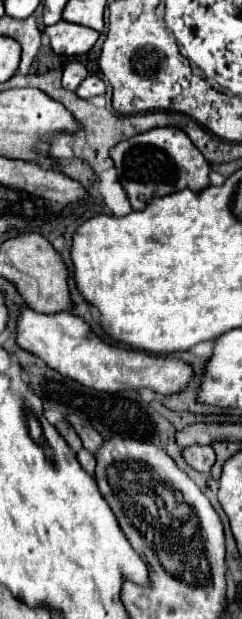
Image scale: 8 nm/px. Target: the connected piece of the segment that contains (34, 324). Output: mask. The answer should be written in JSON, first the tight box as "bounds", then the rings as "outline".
{"bounds":[16,308,192,396],"outline":[[[20,308],[16,322],[16,344],[22,350],[44,360],[48,368],[98,392],[150,388],[162,396],[168,396],[184,388],[192,378],[192,368],[186,362],[108,344],[92,334],[82,318],[70,312],[40,314],[32,308]]]}

